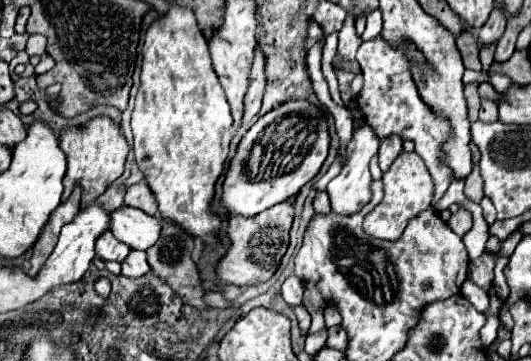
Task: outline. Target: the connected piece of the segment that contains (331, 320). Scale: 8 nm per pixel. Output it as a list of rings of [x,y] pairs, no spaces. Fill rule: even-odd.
[[[327,305],[324,309],[324,320],[328,328],[340,325],[342,318],[336,307]]]

